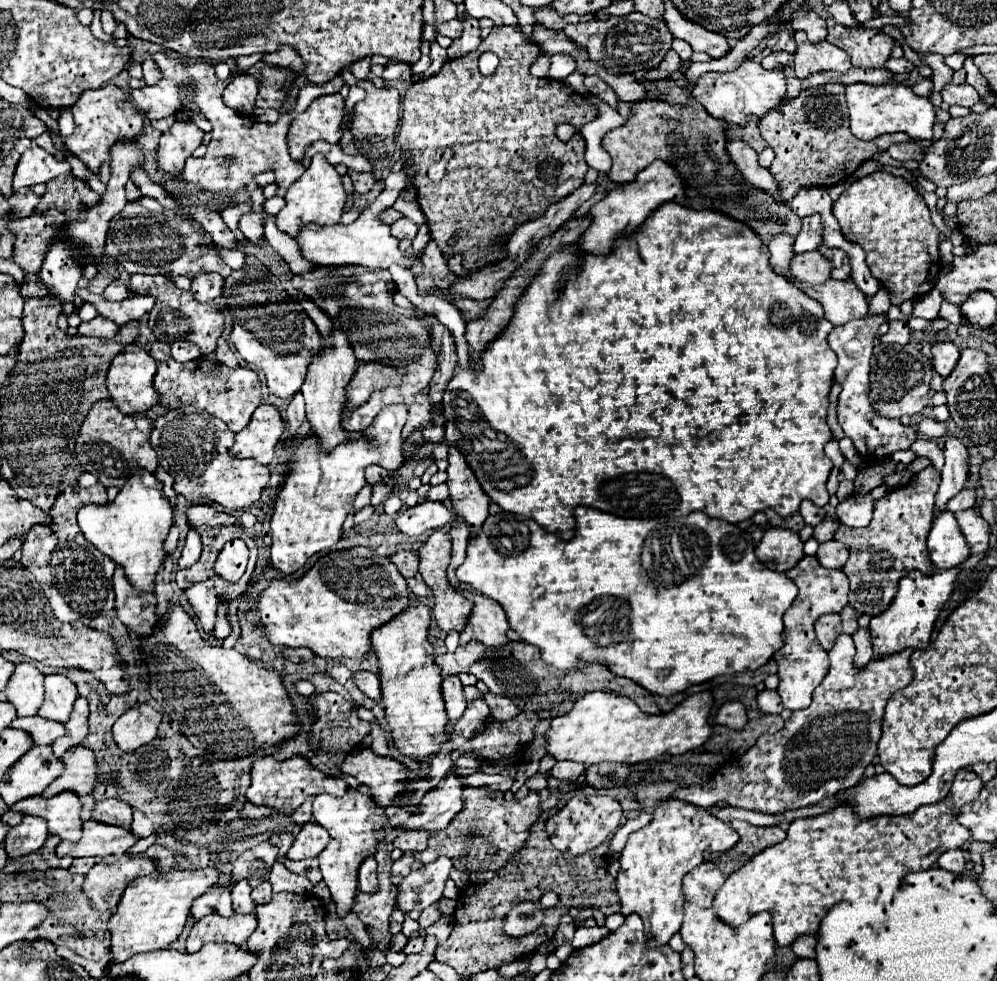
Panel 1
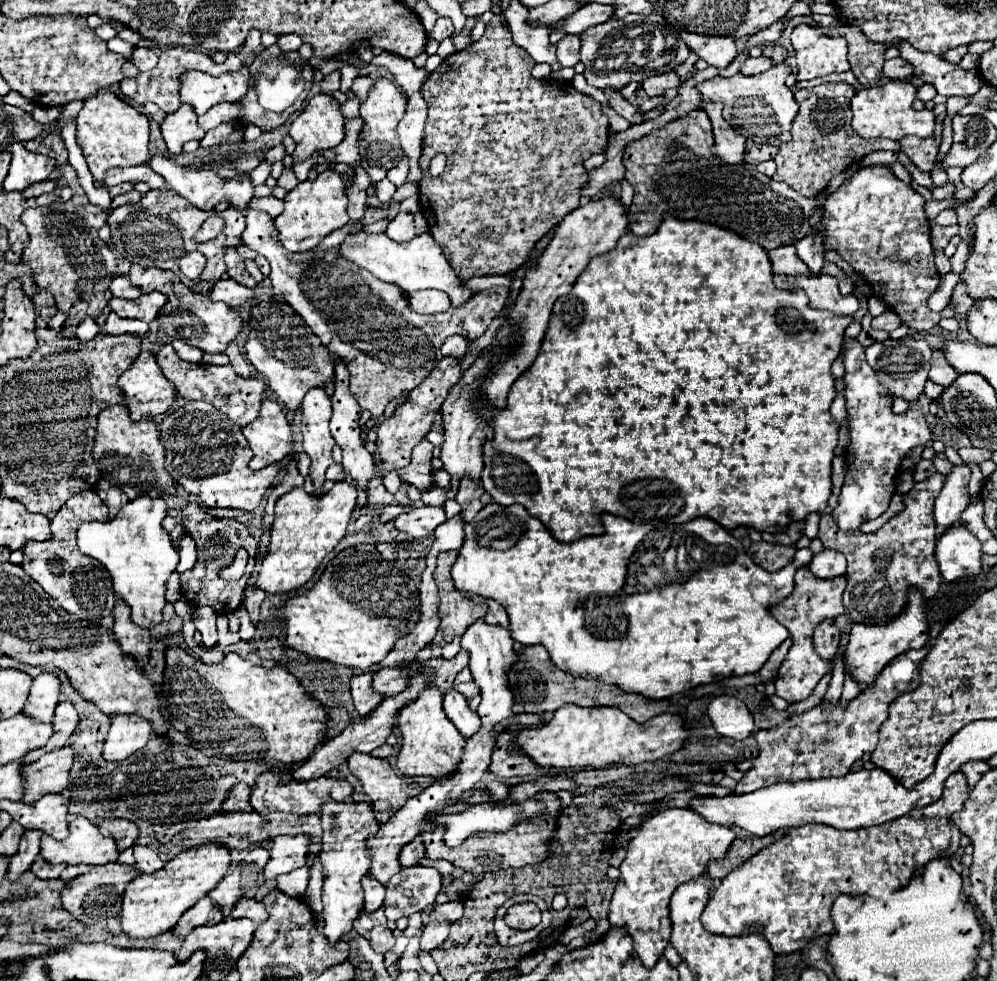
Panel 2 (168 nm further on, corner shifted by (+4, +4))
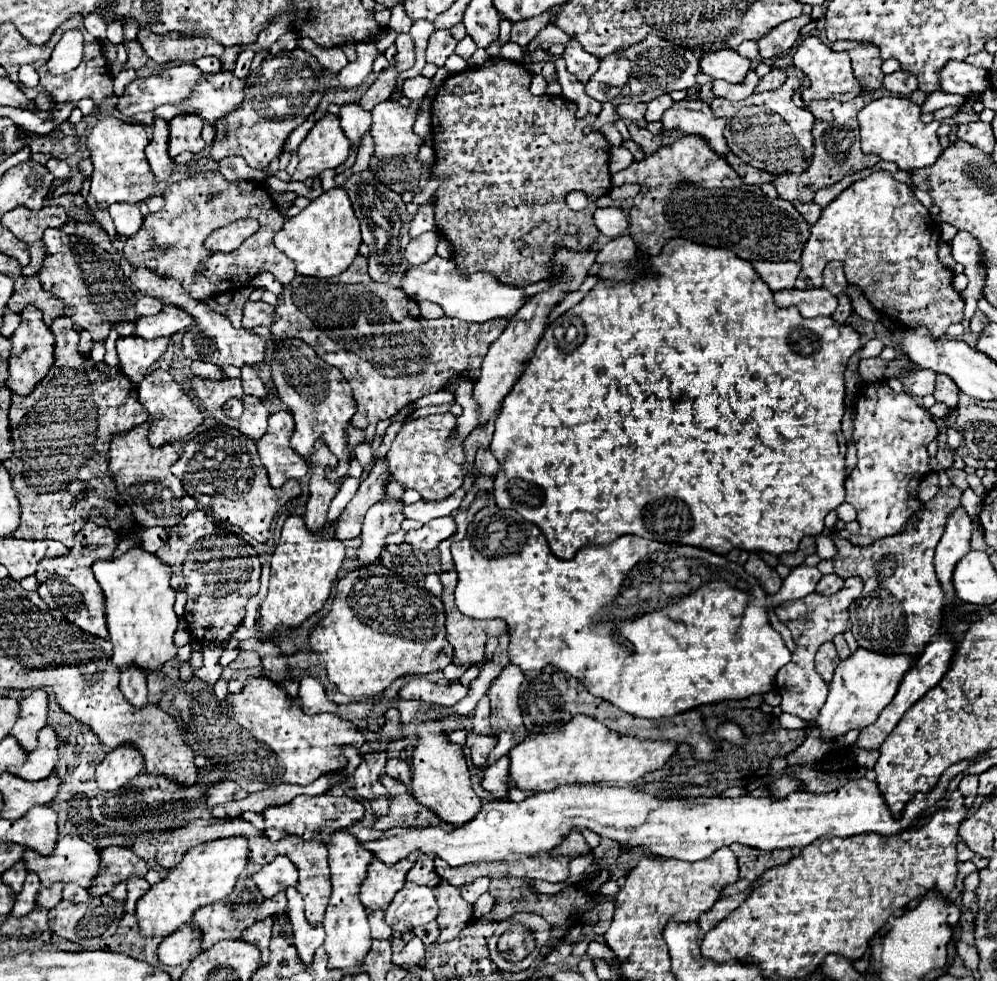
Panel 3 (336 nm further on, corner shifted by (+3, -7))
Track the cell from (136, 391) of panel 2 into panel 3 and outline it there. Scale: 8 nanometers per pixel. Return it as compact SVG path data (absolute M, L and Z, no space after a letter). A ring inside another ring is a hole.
M154 369L148 373L148 377L144 377L144 381L138 385L138 401L142 403L142 407L150 417L162 413L162 419L154 419L148 429L148 439L150 439L150 445L154 447L160 447L164 443L174 443L186 437L188 433L192 433L202 423L202 413L192 401L192 397L164 369Z

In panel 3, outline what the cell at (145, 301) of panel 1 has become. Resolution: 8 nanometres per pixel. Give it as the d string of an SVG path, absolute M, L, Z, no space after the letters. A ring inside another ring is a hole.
M164 305L164 309L150 317L140 317L134 323L134 333L142 339L158 339L170 337L174 333L186 331L192 325L192 317L178 307Z

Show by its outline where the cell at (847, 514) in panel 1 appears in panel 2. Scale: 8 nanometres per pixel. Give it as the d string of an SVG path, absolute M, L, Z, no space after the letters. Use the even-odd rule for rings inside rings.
M851 340L843 344L845 356L845 400L847 400L847 416L851 426L851 442L845 452L849 470L845 474L845 482L839 494L839 504L833 510L833 520L841 530L857 530L863 522L863 516L877 518L881 516L891 496L895 494L895 478L899 474L899 466L907 452L919 444L927 444L933 438L933 432L925 420L925 414L919 408L909 408L903 414L895 414L891 410L893 396L891 392L879 384L875 370L865 360L865 348Z

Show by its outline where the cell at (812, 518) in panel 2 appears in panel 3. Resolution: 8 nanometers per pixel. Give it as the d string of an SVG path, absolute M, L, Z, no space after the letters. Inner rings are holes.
M820 533L814 539L816 539L816 553L818 553L820 559L832 559L836 555L836 547L834 547L830 535Z

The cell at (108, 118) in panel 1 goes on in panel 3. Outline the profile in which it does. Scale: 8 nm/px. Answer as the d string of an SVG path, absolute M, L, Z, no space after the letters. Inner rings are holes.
M106 117L94 125L86 145L94 165L90 193L100 209L106 209L110 203L136 203L148 199L154 193L156 179L144 155L144 147L148 145L144 125L124 123L116 117Z

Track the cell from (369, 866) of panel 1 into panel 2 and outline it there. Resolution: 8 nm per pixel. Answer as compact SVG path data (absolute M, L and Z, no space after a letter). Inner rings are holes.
M363 876L363 890L365 890L365 910L367 912L379 910L385 898L385 886L379 882L373 882L373 878Z

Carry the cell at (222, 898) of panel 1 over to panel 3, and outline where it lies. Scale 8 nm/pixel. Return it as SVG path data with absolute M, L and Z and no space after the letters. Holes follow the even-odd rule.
M184 925L182 929L164 937L158 947L158 959L164 965L182 965L198 955L200 949L200 931L192 929L192 925Z

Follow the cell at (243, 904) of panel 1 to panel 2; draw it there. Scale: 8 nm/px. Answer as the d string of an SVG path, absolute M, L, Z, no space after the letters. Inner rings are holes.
M245 898L243 902L239 902L239 906L235 906L231 918L249 918L249 920L255 920L255 922L265 922L267 910L265 910L263 902Z

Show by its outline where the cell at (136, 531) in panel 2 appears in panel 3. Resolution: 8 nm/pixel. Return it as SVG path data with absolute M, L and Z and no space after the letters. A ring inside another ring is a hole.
M136 545L118 559L96 561L92 571L106 597L106 627L114 645L114 665L124 669L134 663L146 671L160 669L176 655L172 635L178 615L172 609L176 597L176 591L170 587L172 567L162 563L156 553L148 553L142 545Z

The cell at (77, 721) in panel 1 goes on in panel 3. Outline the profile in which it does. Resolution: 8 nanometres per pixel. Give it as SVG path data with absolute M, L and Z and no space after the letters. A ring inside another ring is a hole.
M46 725L38 733L38 747L28 753L28 761L22 767L12 767L12 773L26 781L40 781L52 773L58 755L58 733L52 725Z

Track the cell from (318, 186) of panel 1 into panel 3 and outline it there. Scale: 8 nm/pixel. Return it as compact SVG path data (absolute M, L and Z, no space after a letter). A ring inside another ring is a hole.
M334 187L312 199L296 217L286 219L284 227L274 237L274 245L296 263L296 273L312 277L340 275L354 261L360 243L360 223L342 187Z

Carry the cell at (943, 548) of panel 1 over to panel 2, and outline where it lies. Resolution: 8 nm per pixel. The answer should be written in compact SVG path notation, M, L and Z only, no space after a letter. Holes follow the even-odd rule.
M953 526L937 540L935 558L941 568L941 576L953 582L963 576L977 576L981 572L981 542L963 526Z

